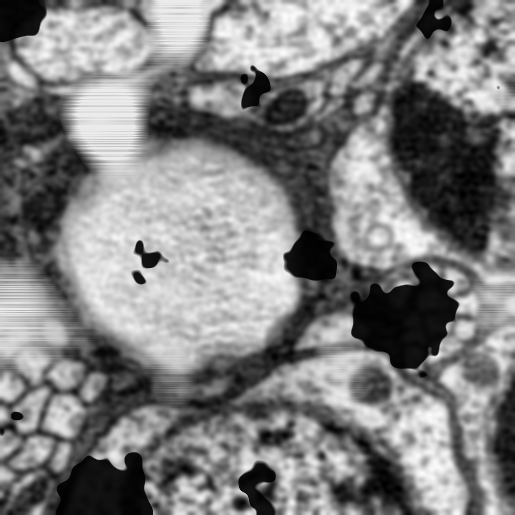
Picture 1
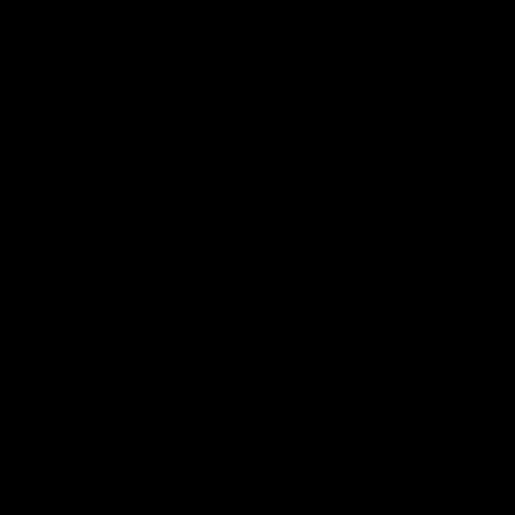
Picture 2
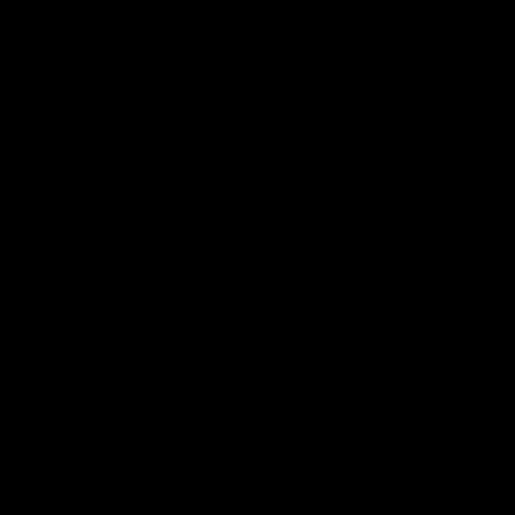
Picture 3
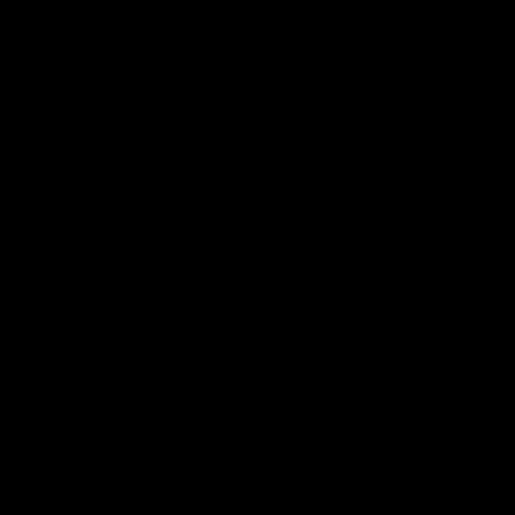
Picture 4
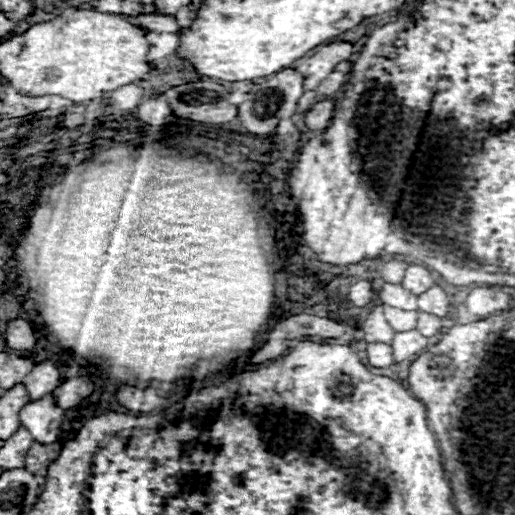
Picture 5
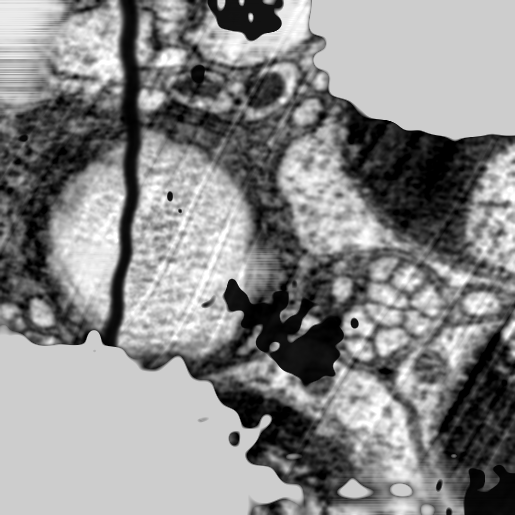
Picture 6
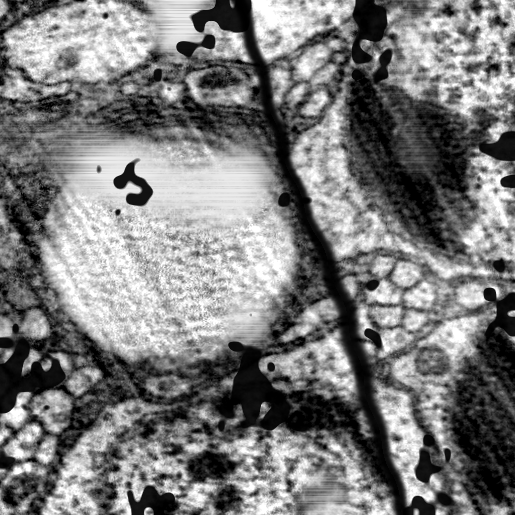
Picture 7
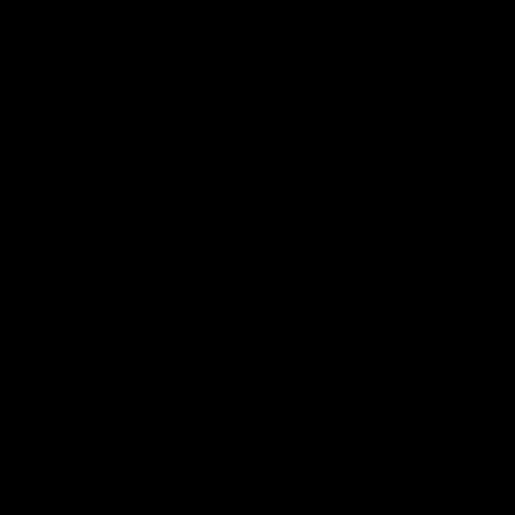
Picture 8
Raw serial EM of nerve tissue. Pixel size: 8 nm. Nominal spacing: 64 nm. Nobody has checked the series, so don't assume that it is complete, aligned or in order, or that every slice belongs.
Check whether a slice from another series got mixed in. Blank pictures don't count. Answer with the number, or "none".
none

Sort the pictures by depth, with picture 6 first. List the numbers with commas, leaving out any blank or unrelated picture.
6, 5, 7, 1

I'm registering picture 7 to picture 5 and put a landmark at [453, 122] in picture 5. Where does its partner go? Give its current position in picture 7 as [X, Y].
[452, 112]

